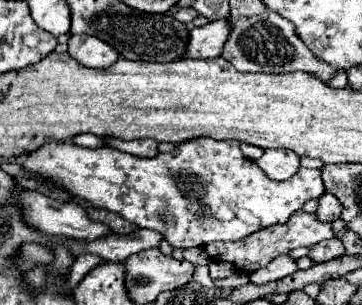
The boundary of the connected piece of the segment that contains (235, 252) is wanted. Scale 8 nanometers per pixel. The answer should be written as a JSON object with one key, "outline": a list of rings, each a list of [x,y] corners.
{"outline":[[[297,211],[287,223],[283,225],[271,225],[267,229],[259,229],[251,235],[247,235],[245,239],[239,239],[239,241],[225,241],[225,243],[209,243],[205,247],[205,251],[209,253],[209,257],[213,261],[229,261],[233,263],[241,273],[253,273],[261,267],[267,267],[275,257],[279,255],[285,255],[289,253],[291,249],[295,247],[309,247],[309,245],[315,245],[319,241],[325,241],[325,239],[331,239],[335,237],[333,229],[331,229],[331,223],[321,223],[315,219],[315,215],[311,213],[305,213],[305,211]]]}

